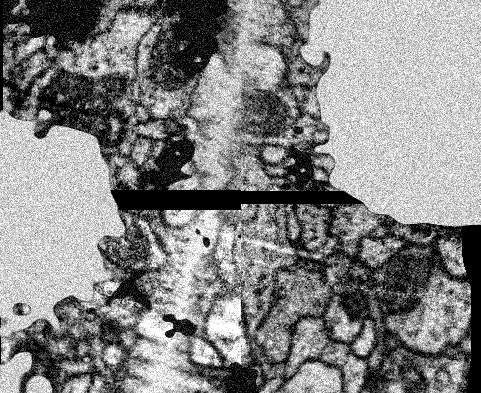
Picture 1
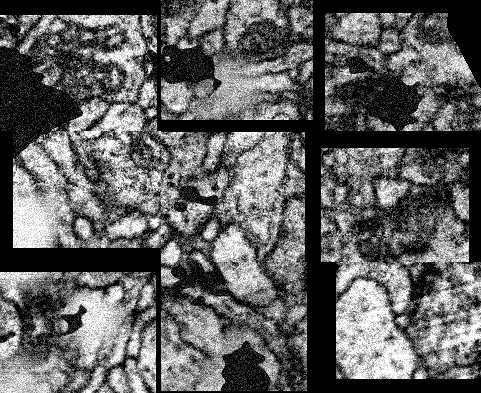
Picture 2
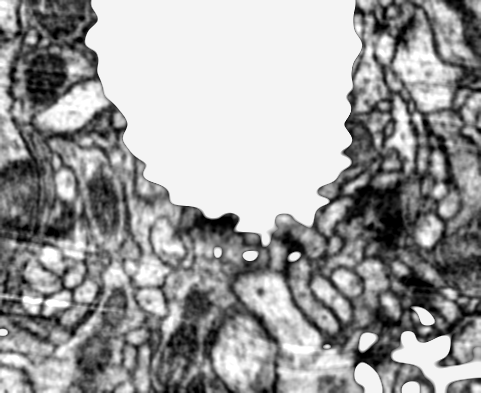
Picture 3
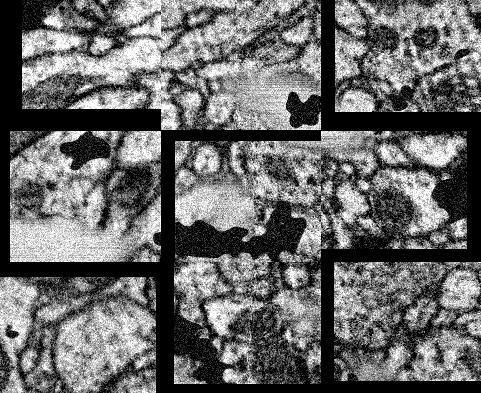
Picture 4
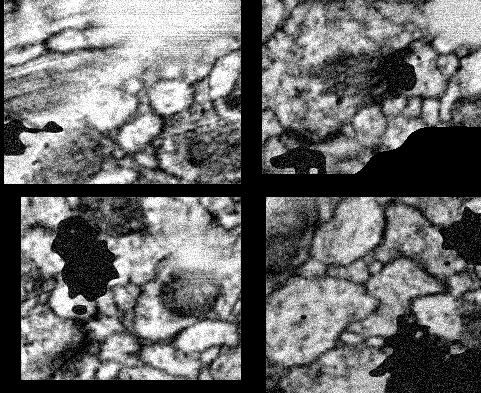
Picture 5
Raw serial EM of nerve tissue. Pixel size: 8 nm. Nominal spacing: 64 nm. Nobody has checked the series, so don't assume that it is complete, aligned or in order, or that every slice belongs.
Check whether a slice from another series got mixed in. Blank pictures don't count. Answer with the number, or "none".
3

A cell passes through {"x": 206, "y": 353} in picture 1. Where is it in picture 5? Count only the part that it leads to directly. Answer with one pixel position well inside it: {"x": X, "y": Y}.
{"x": 137, "y": 134}

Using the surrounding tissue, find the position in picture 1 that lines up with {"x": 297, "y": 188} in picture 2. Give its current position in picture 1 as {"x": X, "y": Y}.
{"x": 287, "y": 258}

